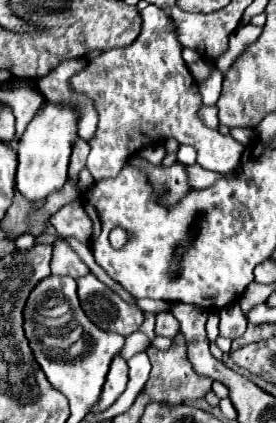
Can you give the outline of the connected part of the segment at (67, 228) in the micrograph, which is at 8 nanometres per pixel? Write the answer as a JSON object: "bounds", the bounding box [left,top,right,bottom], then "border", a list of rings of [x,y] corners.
{"bounds":[49,198,93,242],"border":[[[75,198],[73,202],[65,204],[61,210],[57,210],[49,222],[55,226],[59,236],[69,236],[73,234],[73,238],[77,238],[79,242],[89,242],[91,230],[93,230],[93,220],[89,218],[89,214],[83,208],[83,198]]]}

